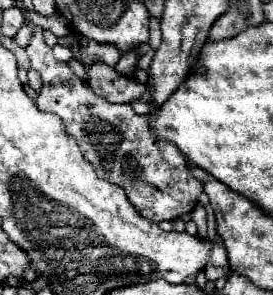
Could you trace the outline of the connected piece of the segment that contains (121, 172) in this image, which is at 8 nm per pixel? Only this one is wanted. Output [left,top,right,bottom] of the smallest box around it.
[25,26,203,224]

